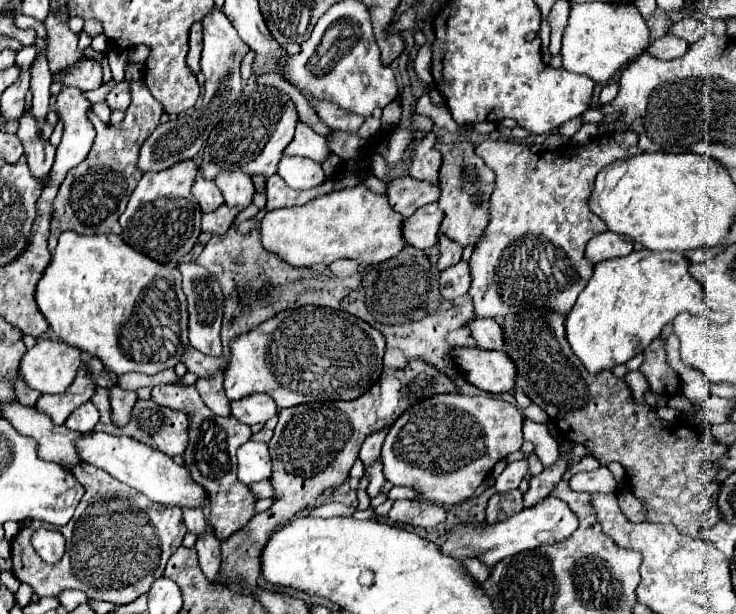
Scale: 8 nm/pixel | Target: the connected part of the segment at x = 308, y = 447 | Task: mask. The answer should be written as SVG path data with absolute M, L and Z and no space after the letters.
M410 361L410 365L398 371L384 369L374 387L354 401L338 399L282 409L274 437L270 439L270 455L274 463L270 481L276 491L276 501L268 511L254 515L240 531L222 541L220 579L228 581L228 587L234 591L244 591L246 587L254 591L260 577L260 551L266 539L276 529L286 525L294 513L314 505L318 497L322 497L326 491L334 491L346 481L362 441L370 433L390 427L414 403L438 393L454 391L454 383L444 373L434 371L434 367L426 365L424 361Z

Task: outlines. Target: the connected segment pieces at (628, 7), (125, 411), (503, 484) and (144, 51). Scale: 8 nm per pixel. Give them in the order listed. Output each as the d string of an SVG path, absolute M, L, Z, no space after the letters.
M576 3L570 7L568 25L562 35L562 67L590 77L596 83L610 81L616 71L636 59L650 45L646 21L632 3Z
M118 385L114 389L110 389L110 403L112 403L112 421L116 427L128 425L130 421L130 413L134 403L138 401L136 391L124 391Z
M520 459L520 461L514 461L510 463L494 481L494 489L496 493L506 493L506 491L512 491L512 489L518 489L520 481L524 479L524 475L528 473L528 463L526 459Z
M139 45L128 50L127 63L144 63L149 55L149 49L145 45Z

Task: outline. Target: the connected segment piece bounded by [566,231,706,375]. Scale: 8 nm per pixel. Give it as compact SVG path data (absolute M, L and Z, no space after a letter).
M602 233L596 235L586 245L586 257L590 257L594 267L592 279L588 281L586 289L578 295L576 305L566 315L566 339L576 353L576 357L582 361L582 365L592 373L598 375L604 369L612 369L620 363L626 363L634 355L642 353L660 333L666 323L670 323L678 313L690 311L690 313L704 313L704 291L702 285L688 273L688 261L681 252L676 251L632 251L634 243L628 237L622 237L618 233Z

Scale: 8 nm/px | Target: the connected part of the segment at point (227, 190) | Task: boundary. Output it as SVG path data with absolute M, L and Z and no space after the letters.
M222 171L214 177L214 183L222 191L226 205L246 209L252 203L256 189L250 175L246 175L244 171Z

